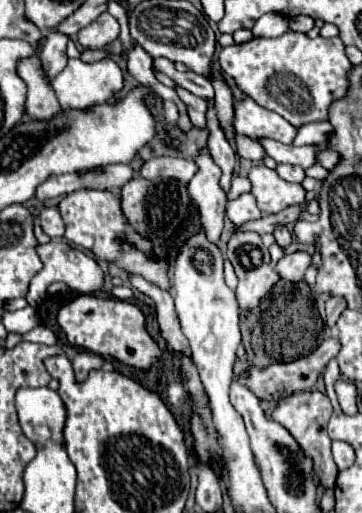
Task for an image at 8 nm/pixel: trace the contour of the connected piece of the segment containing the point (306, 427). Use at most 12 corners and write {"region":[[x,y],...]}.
{"region":[[319,390],[277,404],[283,424],[313,458],[319,482],[333,488],[339,472],[327,422],[331,402]]}

